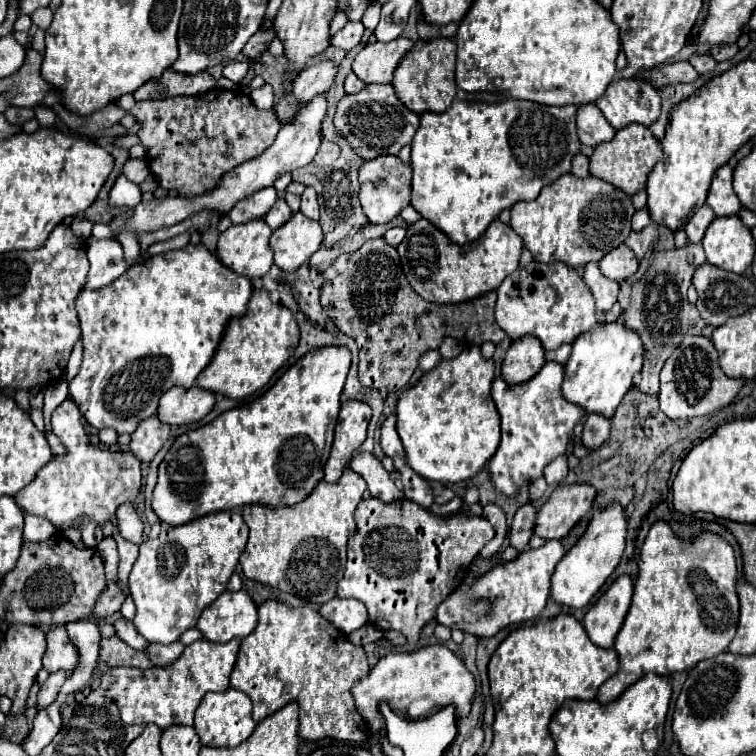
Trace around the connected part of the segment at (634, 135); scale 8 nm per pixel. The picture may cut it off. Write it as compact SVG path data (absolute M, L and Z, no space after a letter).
M630 123L624 129L616 131L612 141L594 147L594 153L590 157L590 175L608 181L610 185L626 191L628 195L634 195L646 187L648 173L652 171L658 159L662 159L662 149L654 135L648 131L648 127L640 123Z

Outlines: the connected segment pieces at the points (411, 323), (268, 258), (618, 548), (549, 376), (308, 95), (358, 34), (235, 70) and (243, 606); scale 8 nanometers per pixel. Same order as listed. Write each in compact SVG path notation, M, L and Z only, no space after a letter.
M370 239L366 241L358 251L340 255L326 271L324 271L324 285L322 285L322 307L330 315L330 319L336 323L336 327L352 337L360 349L360 381L362 385L370 389L378 389L384 393L396 393L400 391L408 379L412 377L418 357L428 349L438 349L444 337L454 337L458 341L470 343L470 345L482 345L486 341L492 341L498 345L506 333L498 327L494 319L494 303L496 303L496 291L488 291L472 301L454 303L454 305L438 305L438 303L426 303L408 283L398 253L392 245L388 245L384 239Z
M262 217L248 223L230 225L218 239L218 259L240 275L250 279L262 277L274 263L270 235L272 229Z
M612 501L608 507L592 509L592 519L588 523L586 533L562 557L552 575L552 599L560 605L568 605L574 609L588 605L588 601L598 593L604 581L618 567L622 553L626 549L626 533L628 533L628 515L620 503Z
M546 361L540 373L532 379L510 385L504 379L494 379L492 399L502 417L502 441L498 451L486 463L490 483L504 497L514 497L526 483L544 477L544 467L558 455L566 453L572 431L586 419L586 411L576 403L568 403L562 393L564 365Z
M322 61L318 65L306 67L294 79L294 87L292 87L294 95L292 97L300 103L308 103L314 95L324 93L324 91L330 89L336 71L338 71L338 65L330 63L330 61Z
M356 21L356 23L346 23L344 25L344 29L340 29L334 37L332 37L332 45L334 47L338 47L338 49L344 49L344 51L350 51L350 49L354 49L358 43L360 43L360 39L362 39L362 33L364 33L364 25L360 23L360 21Z
M250 59L232 61L232 63L228 63L228 65L222 69L222 75L224 75L226 79L234 81L234 83L240 83L240 81L242 81L242 79L248 75L250 65L252 65L252 61L250 61Z
M224 591L212 605L208 605L198 617L196 629L202 637L214 643L226 643L234 637L244 639L256 627L256 603L246 591Z

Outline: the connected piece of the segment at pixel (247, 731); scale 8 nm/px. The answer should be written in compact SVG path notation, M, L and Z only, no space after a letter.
M226 689L224 693L210 693L202 699L196 709L194 729L200 737L202 745L208 747L238 747L242 745L254 731L256 723L252 719L252 701L238 689Z

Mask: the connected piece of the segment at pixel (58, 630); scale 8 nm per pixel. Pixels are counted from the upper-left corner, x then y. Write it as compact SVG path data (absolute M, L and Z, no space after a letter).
M54 627L52 631L46 633L46 653L44 653L44 669L50 673L64 669L64 671L74 671L78 665L78 653L76 647L66 639L66 631L62 627Z

